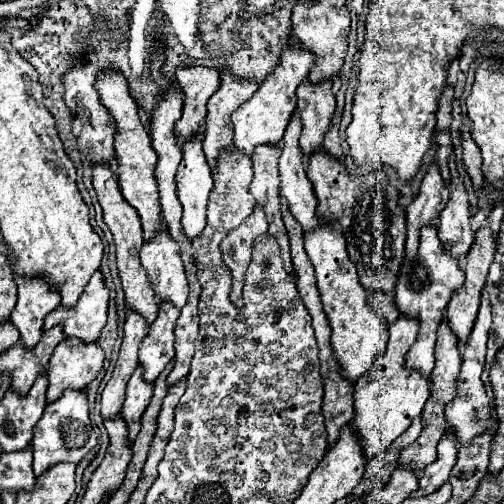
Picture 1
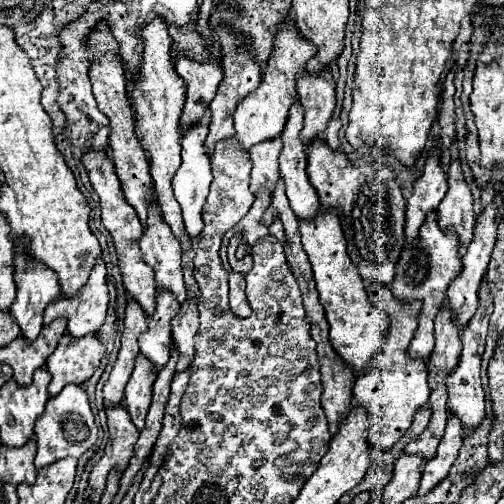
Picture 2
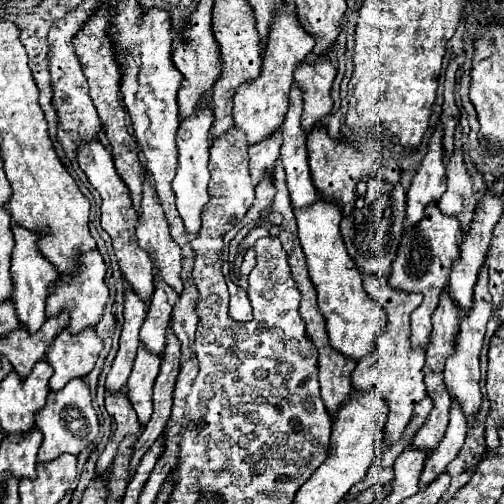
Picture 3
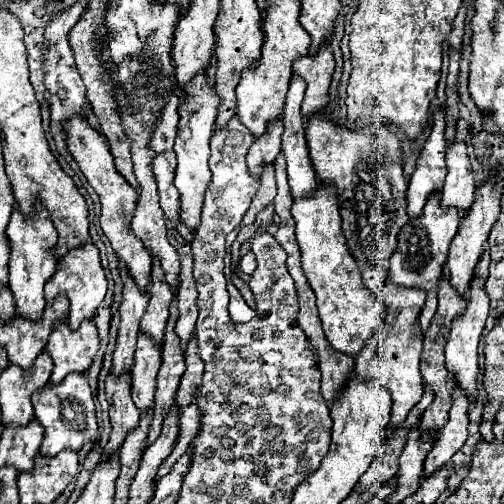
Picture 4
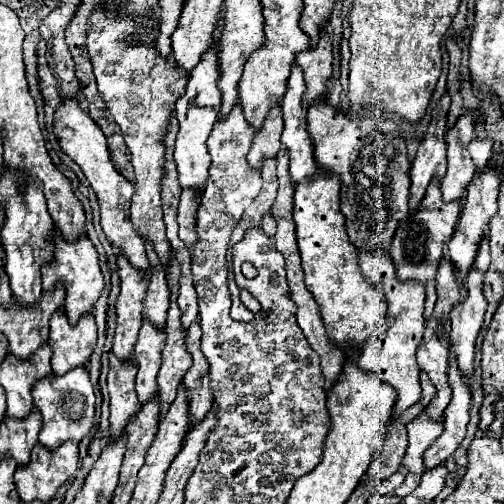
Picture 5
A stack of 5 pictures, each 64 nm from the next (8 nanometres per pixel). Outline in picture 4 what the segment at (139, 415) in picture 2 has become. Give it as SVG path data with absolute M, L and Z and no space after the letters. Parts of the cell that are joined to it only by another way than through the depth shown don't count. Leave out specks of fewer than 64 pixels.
M138 336L138 348L134 354L134 364L130 370L132 378L132 400L140 414L152 410L154 404L154 390L156 390L156 376L160 368L160 348L148 340L148 336Z

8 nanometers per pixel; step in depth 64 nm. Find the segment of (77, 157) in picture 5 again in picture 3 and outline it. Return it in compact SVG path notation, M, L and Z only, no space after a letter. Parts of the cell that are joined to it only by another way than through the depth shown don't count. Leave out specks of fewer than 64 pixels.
M88 142L88 144L80 144L78 148L78 164L84 170L84 174L88 176L90 184L100 192L102 198L102 228L110 234L112 238L112 246L114 246L114 254L118 258L120 270L124 280L128 282L128 286L134 290L134 294L140 296L140 300L144 304L150 304L152 292L154 292L154 270L152 270L152 262L148 260L148 254L142 252L142 248L136 244L136 226L138 226L138 214L132 208L132 200L128 196L128 188L124 186L124 180L120 180L120 176L116 174L110 150L104 148L100 142Z

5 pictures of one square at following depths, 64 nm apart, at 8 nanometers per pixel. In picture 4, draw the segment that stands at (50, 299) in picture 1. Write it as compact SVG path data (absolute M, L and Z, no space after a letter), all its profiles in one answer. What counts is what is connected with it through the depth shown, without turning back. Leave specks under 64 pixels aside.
M16 206L12 212L14 214L8 224L8 240L12 244L10 260L8 260L8 268L10 268L8 286L14 294L18 316L24 316L36 324L40 322L42 312L46 308L44 284L46 280L52 278L52 274L58 268L56 258L52 258L50 254L50 246L56 244L56 228L52 226L52 220L48 220L48 212L44 212L44 208L36 208L36 216L20 216L20 212L16 212Z

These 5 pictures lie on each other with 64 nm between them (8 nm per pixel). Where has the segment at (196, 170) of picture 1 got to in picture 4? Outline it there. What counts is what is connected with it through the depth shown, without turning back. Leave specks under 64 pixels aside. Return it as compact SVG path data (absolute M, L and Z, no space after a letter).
M200 72L200 76L192 80L192 84L188 86L188 100L180 102L178 112L180 112L180 122L178 122L178 136L174 144L174 150L178 156L178 168L176 168L174 186L180 192L180 218L194 232L200 226L200 210L202 210L204 194L210 182L210 168L208 168L210 136L214 132L214 120L218 112L216 92L206 72Z

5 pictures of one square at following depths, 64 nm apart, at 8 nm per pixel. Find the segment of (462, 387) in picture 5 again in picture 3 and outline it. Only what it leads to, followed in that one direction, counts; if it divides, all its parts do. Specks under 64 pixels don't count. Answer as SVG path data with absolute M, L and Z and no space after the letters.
M452 404L446 434L444 434L442 442L438 444L438 448L426 458L426 464L424 464L424 470L420 476L420 490L424 490L432 480L436 480L440 474L446 472L448 464L456 458L456 454L460 452L460 448L464 444L466 430L468 430L468 422L464 420L464 416L460 416L460 408L456 408L456 404Z

